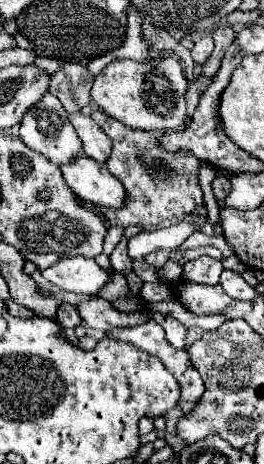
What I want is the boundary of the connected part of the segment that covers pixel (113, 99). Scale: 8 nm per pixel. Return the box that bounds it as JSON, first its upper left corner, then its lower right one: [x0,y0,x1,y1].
[91,56,185,130]

